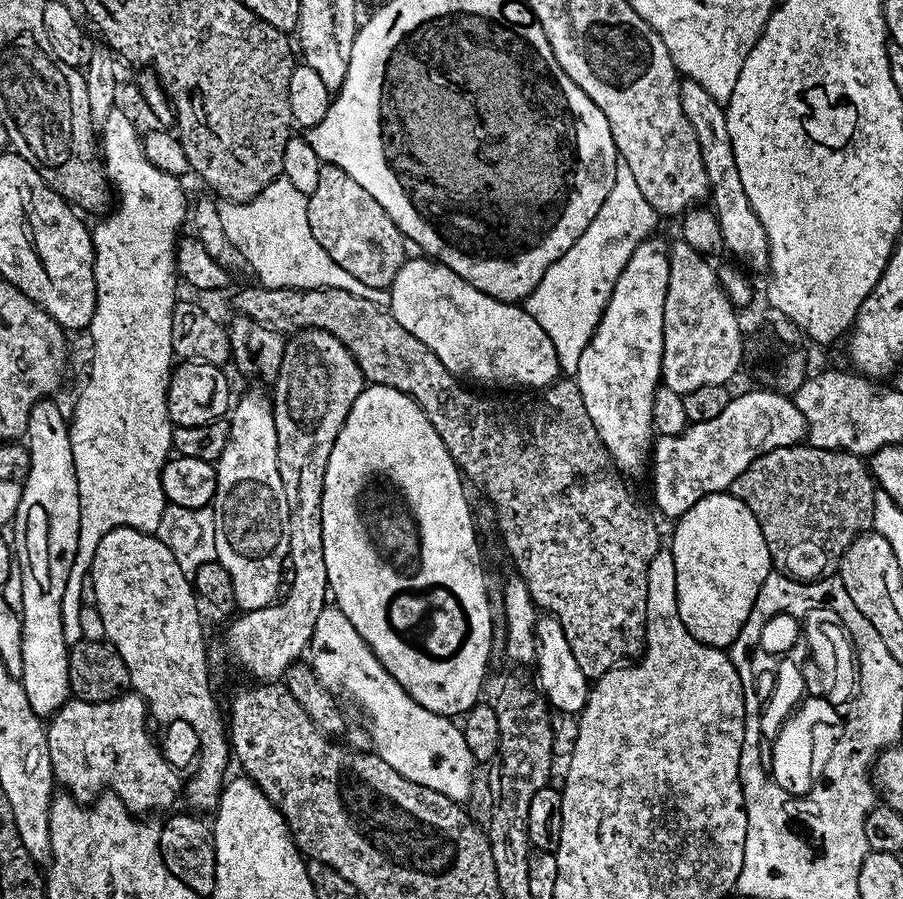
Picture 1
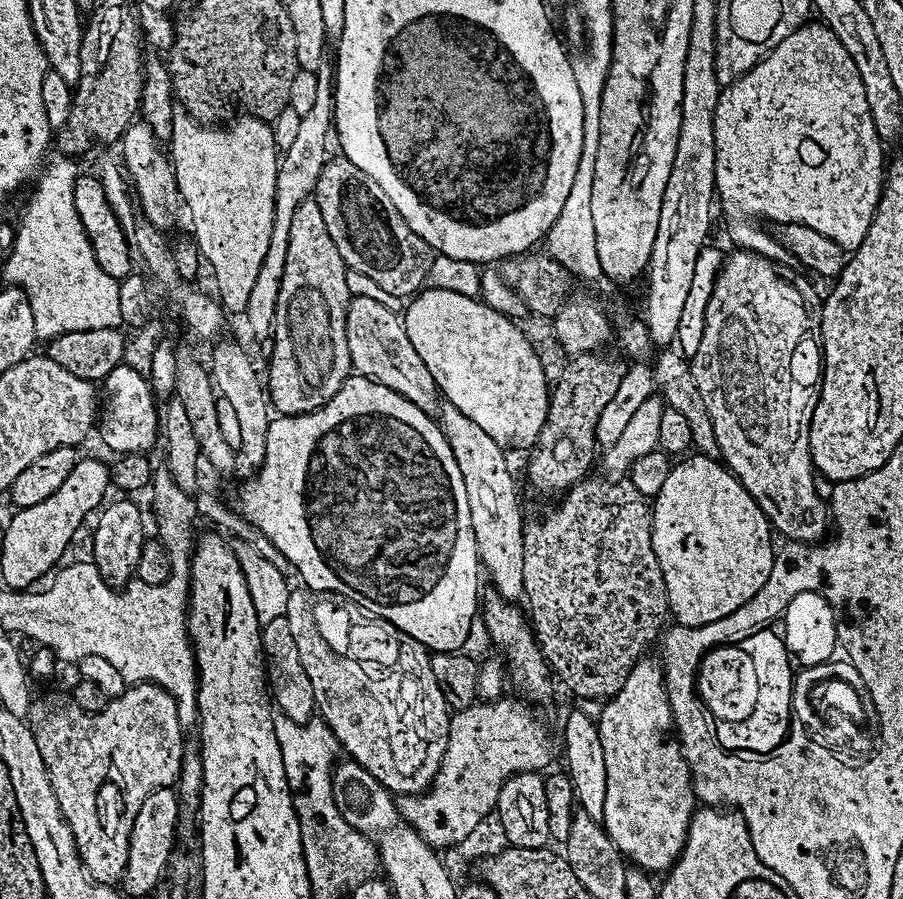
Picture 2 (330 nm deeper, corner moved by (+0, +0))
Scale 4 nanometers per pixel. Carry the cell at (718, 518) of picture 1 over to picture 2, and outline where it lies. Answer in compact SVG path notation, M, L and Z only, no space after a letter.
M692 455L669 467L668 476L651 505L652 549L666 582L668 611L671 619L685 628L718 622L718 618L726 618L750 602L750 598L762 590L766 578L770 578L774 555L774 529L752 495L719 459Z

